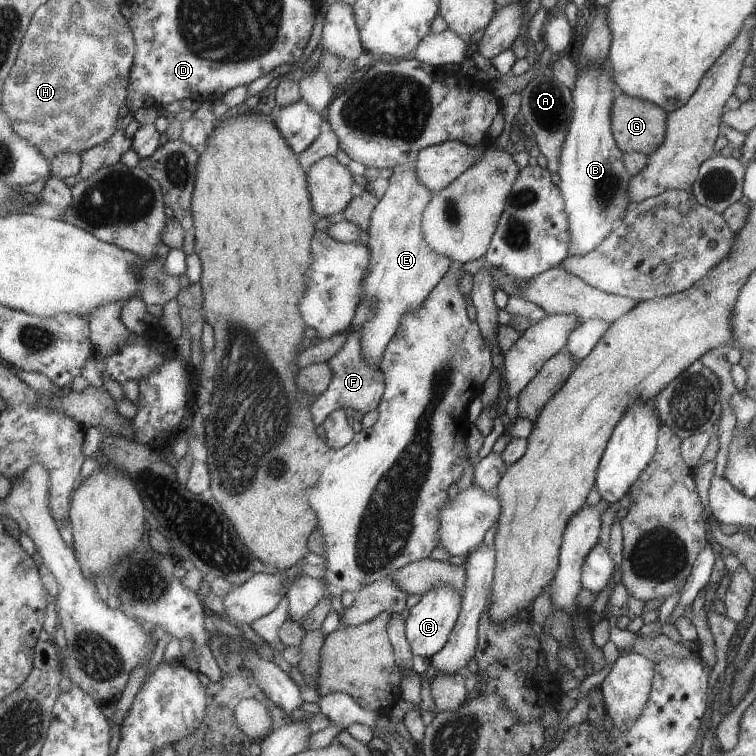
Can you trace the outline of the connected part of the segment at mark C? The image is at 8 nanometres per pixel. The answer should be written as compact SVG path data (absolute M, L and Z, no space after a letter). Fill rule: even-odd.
M449 585L433 587L421 595L417 604L410 608L404 620L404 631L413 656L428 661L433 655L444 648L460 614L462 596Z

